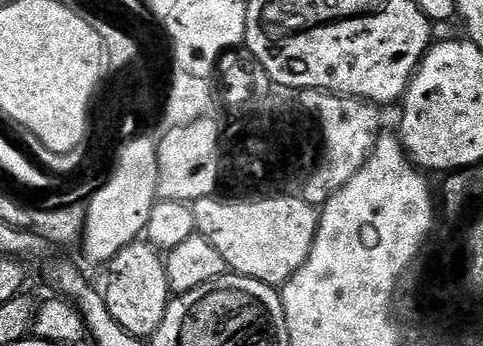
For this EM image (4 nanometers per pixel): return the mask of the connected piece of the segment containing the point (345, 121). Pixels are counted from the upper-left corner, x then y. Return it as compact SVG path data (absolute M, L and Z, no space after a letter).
M301 90L306 102L312 102L321 110L321 118L325 119L325 130L328 138L328 158L324 169L317 178L301 185L300 196L306 203L317 208L323 207L331 194L348 185L353 176L366 164L368 157L374 152L376 141L380 139L384 118L380 115L381 107L364 98L345 98L342 94L330 94L324 90Z

